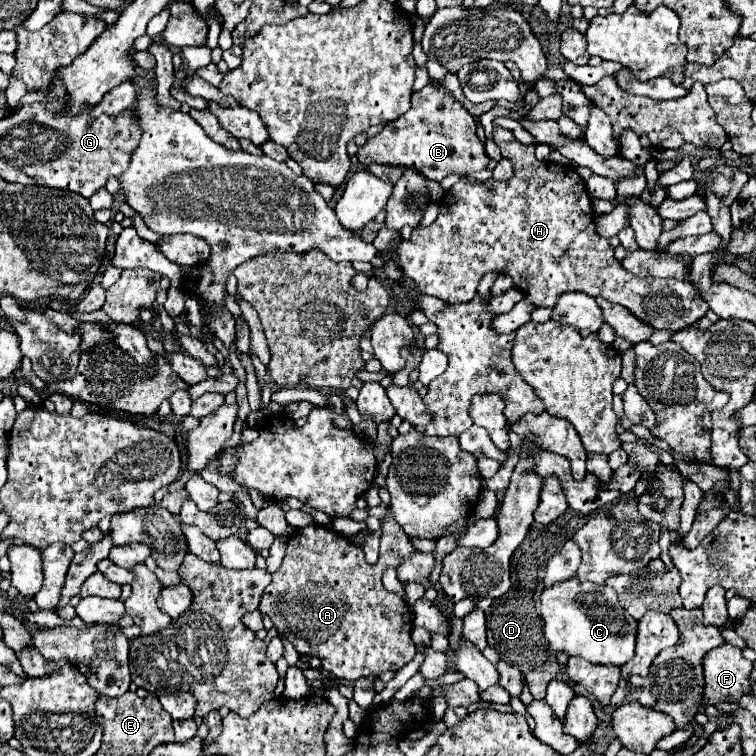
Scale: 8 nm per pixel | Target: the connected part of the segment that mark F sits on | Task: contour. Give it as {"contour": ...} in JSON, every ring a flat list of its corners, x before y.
{"contour":[[724,644,704,656,706,704,738,704,744,694,752,692,752,662,742,656,742,650]]}

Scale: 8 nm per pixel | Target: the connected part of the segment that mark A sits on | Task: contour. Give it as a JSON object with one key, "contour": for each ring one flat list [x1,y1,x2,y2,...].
{"contour":[[390,508,386,512,386,518,382,518,380,522,382,522,384,554,380,554,376,564,368,564,364,560,364,552,358,550,358,546,354,546,352,542,346,540,346,536,330,528,312,524,312,526,294,530,292,536,288,538,284,562,276,570,276,574,272,574,272,584,268,584,258,606,258,610,264,616,272,618,280,636,284,636,290,644,294,644,294,648,300,654,320,656,322,668,332,678,338,678,338,680,352,682,362,676,378,676,380,672,386,672,386,670,396,672,398,668,408,664,416,654,416,646,410,638,410,630,412,630,410,606,406,604,404,598,388,592,382,586,382,572,388,566,396,568,404,558,402,554,416,552,416,548,406,536,406,532,402,532,402,526,390,514]]}

